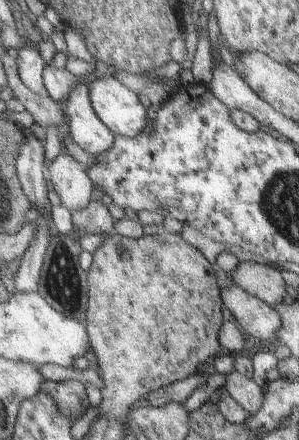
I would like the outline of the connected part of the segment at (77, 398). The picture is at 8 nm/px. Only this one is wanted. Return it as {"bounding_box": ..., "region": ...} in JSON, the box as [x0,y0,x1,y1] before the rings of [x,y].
{"bounding_box":[40,380,92,421],"region":[[[80,380],[44,381],[40,390],[53,398],[59,411],[70,421],[86,416],[92,402],[88,400],[86,386]]]}

